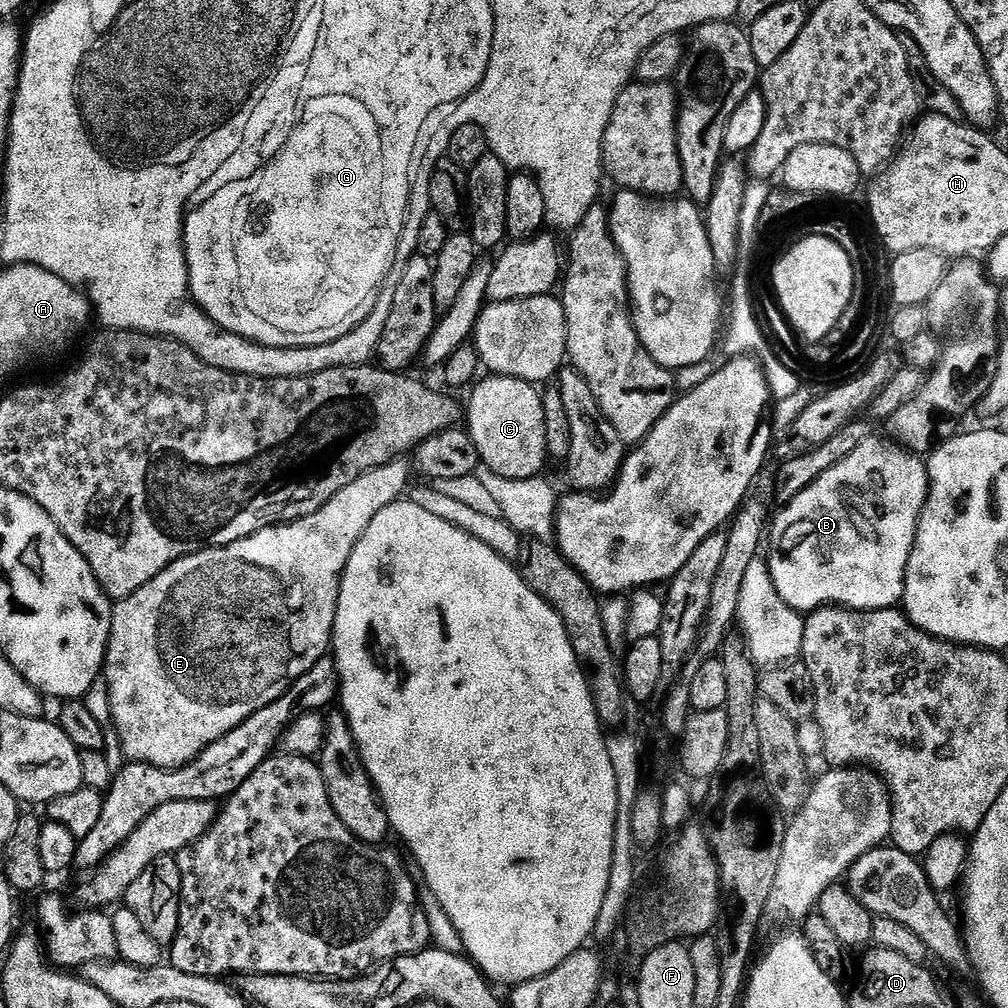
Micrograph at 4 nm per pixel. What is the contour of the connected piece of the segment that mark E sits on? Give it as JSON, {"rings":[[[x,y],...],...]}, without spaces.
{"rings":[[[397,458],[389,464],[372,468],[362,474],[350,486],[338,490],[330,502],[326,502],[314,514],[304,516],[301,520],[292,520],[288,524],[274,524],[271,528],[263,528],[238,542],[221,544],[219,546],[204,546],[178,558],[162,574],[150,578],[146,586],[134,590],[126,599],[119,601],[112,609],[112,637],[108,639],[108,655],[106,657],[106,676],[110,681],[110,692],[114,697],[115,711],[125,720],[122,743],[125,753],[132,760],[157,762],[164,766],[180,766],[191,762],[200,755],[200,751],[226,735],[231,728],[236,728],[246,718],[250,718],[262,706],[277,700],[288,687],[302,674],[306,674],[321,658],[329,655],[332,647],[332,627],[336,617],[336,607],[340,601],[340,582],[344,578],[344,571],[348,560],[352,556],[354,546],[362,538],[362,534],[374,522],[374,518],[386,506],[396,503],[405,495],[408,479],[412,476],[412,468],[407,459]]]}

